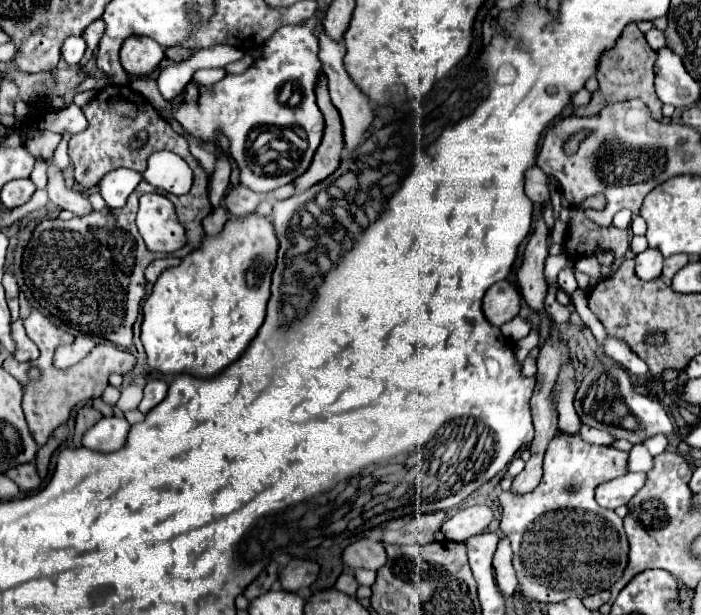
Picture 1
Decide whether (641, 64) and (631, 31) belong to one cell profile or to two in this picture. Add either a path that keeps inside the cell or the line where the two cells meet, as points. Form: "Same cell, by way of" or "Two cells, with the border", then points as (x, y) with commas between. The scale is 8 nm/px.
Same cell, by way of (627, 49)

